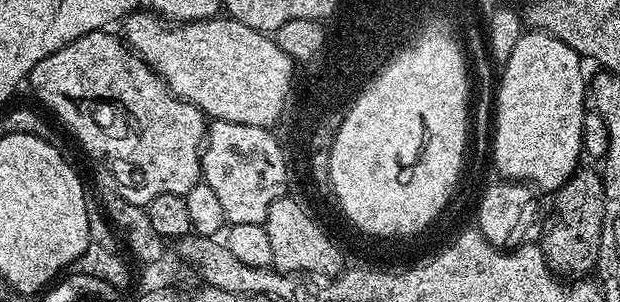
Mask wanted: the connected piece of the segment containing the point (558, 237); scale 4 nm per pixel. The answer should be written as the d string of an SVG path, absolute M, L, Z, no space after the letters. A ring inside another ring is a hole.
M578 168L574 173L565 180L562 185L560 185L559 190L555 191L554 198L556 198L556 218L560 222L556 222L552 226L552 231L545 233L542 238L542 249L544 252L544 259L548 261L548 266L553 270L553 272L561 272L560 270L565 270L566 273L572 274L568 276L588 276L588 274L597 269L598 263L600 261L600 241L602 240L602 224L604 223L604 179L602 177L601 171L596 170L584 170L585 168Z

